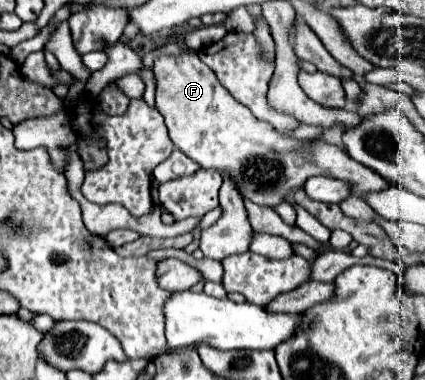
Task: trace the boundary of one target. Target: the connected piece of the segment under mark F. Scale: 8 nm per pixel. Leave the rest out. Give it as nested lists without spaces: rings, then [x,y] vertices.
[[[196,52],[184,54],[184,56],[160,56],[156,58],[152,70],[156,80],[156,108],[164,116],[172,144],[178,150],[182,150],[188,158],[194,158],[194,162],[198,162],[202,168],[218,168],[222,172],[226,170],[238,182],[240,194],[244,194],[244,198],[256,204],[276,206],[286,196],[294,194],[294,190],[300,188],[308,176],[316,176],[316,174],[324,174],[330,178],[348,182],[352,194],[358,198],[366,198],[368,194],[386,190],[390,186],[380,174],[374,174],[374,170],[370,170],[368,166],[362,166],[360,162],[354,162],[340,146],[318,142],[314,148],[306,152],[296,152],[296,146],[300,146],[300,140],[292,140],[288,138],[288,134],[278,134],[276,130],[272,130],[268,122],[258,120],[246,106],[236,102],[226,92],[226,88],[218,82],[214,72],[210,72],[208,66],[204,66],[204,62],[196,56]]]

